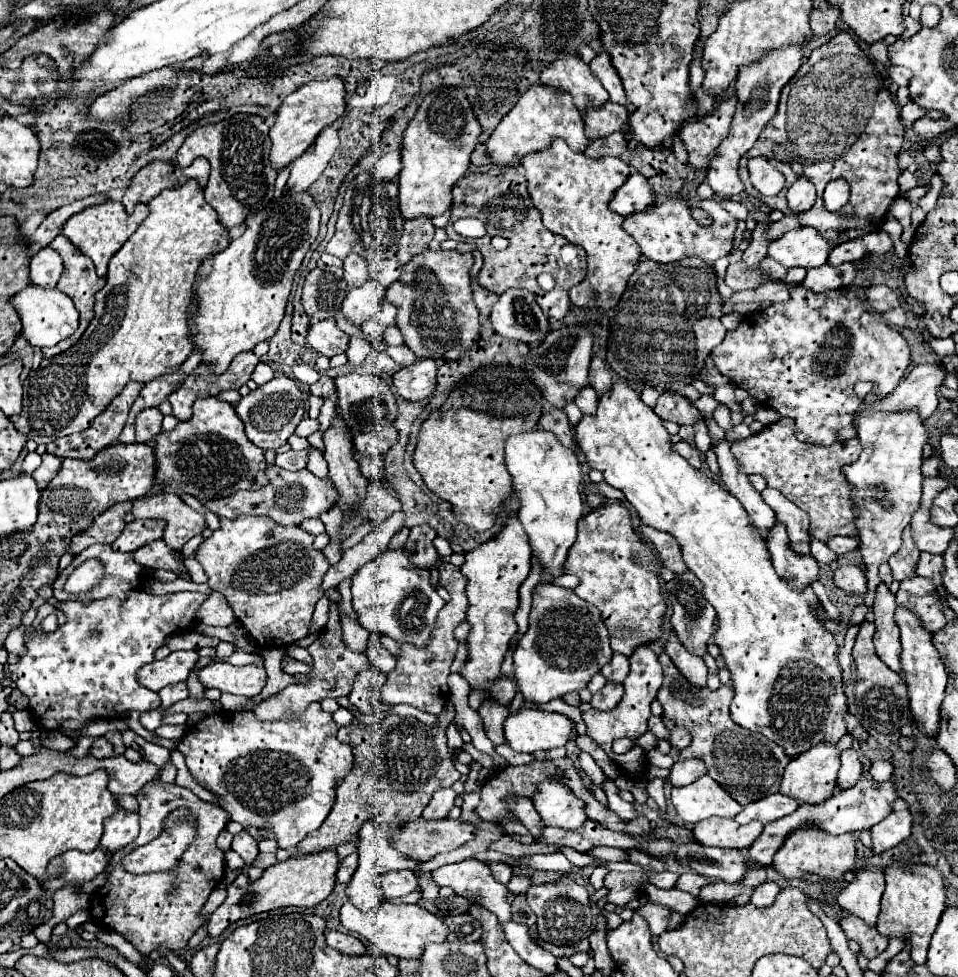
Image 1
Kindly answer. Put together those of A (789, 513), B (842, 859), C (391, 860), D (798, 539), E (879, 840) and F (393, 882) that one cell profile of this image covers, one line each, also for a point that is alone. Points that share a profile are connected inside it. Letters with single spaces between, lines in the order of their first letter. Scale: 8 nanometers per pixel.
A D
B
C
E
F

